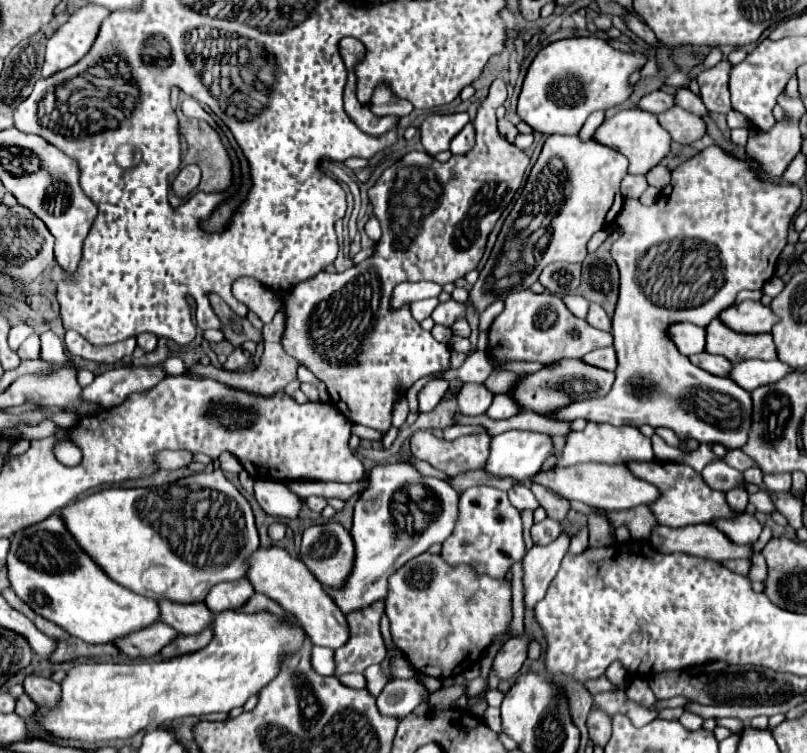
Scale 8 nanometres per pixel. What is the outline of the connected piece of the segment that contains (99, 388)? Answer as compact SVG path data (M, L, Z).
M121 366L99 374L87 388L81 392L83 402L95 402L103 408L115 408L127 400L127 396L145 392L159 384L165 378L159 366L141 368L141 366Z

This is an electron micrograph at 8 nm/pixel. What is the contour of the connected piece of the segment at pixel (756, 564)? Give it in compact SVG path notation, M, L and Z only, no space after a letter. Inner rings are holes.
M757 554L757 556L753 556L751 562L753 562L753 566L751 566L749 578L751 578L751 580L765 582L765 580L767 580L767 562L765 562L765 558L763 558L761 554Z

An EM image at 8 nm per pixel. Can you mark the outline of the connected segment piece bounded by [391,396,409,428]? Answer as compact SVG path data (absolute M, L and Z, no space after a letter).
M403 396L403 398L401 398L401 404L397 404L397 408L393 410L393 424L391 424L391 426L401 428L403 422L405 422L405 418L407 418L407 414L409 414L409 408L407 408L407 400L405 400L405 396Z

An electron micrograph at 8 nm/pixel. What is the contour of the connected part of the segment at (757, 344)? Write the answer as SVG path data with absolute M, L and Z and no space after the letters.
M717 318L707 326L707 352L721 354L733 364L751 358L777 360L777 348L769 332L763 334L739 334L721 324Z

